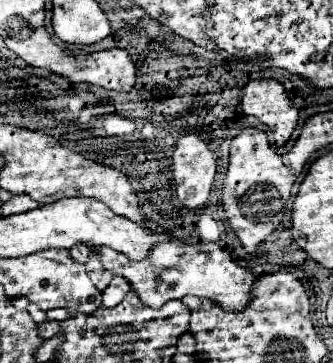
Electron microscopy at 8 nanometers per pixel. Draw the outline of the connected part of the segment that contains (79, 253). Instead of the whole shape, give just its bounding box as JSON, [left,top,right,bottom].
[70,244,90,264]

